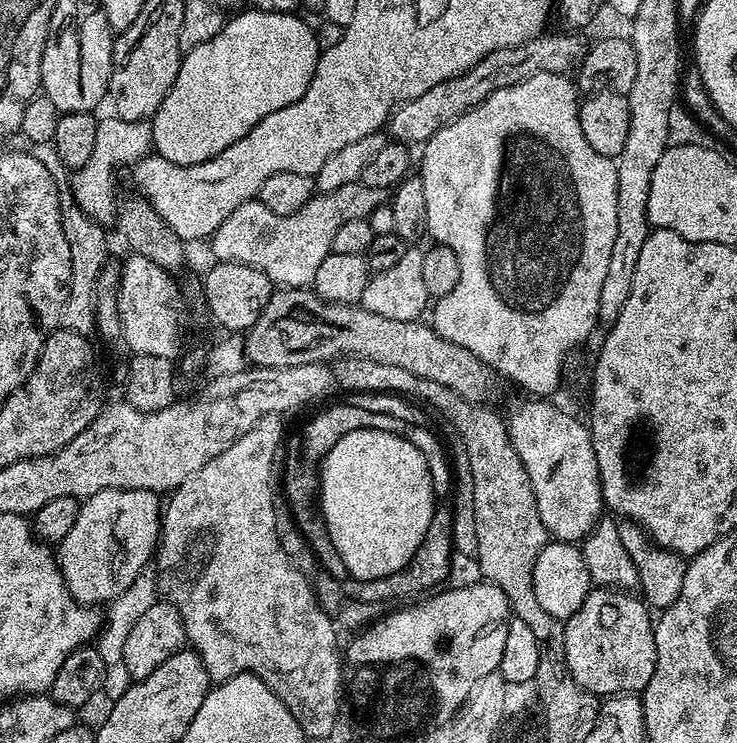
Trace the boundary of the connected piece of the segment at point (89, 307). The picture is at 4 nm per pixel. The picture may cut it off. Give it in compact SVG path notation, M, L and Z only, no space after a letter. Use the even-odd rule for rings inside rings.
M64 190L60 194L60 217L66 234L66 242L70 242L70 290L64 307L63 327L77 332L80 336L91 337L97 331L95 300L96 284L100 272L109 263L108 236L104 224L95 224L89 216L82 214L76 205L71 191Z

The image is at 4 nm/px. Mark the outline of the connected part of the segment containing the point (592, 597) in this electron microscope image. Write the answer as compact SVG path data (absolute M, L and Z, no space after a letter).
M593 587L588 593L586 602L582 602L579 610L564 625L566 666L574 682L578 682L578 686L582 686L597 698L643 693L650 678L654 678L654 666L656 665L654 620L653 617L648 617L649 609L645 601L633 596L624 590Z

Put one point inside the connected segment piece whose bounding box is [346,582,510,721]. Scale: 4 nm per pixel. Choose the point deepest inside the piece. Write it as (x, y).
(459, 635)

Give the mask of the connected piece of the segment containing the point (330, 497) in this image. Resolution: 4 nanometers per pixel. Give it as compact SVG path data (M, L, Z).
M362 429L340 437L318 464L318 507L329 530L330 538L344 564L345 573L356 582L384 579L407 567L427 536L437 515L437 497L434 495L428 459L406 438L393 432Z

